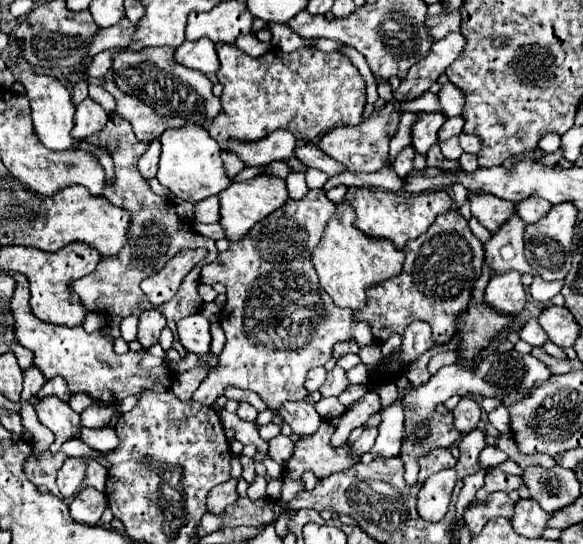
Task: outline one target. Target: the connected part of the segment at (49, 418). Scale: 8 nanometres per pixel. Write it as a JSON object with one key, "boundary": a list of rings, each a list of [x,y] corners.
{"boundary":[[[58,397],[40,399],[40,403],[36,405],[36,413],[40,423],[54,433],[54,443],[49,448],[51,453],[58,453],[62,443],[80,437],[80,415],[74,413],[70,405],[60,401]]]}

